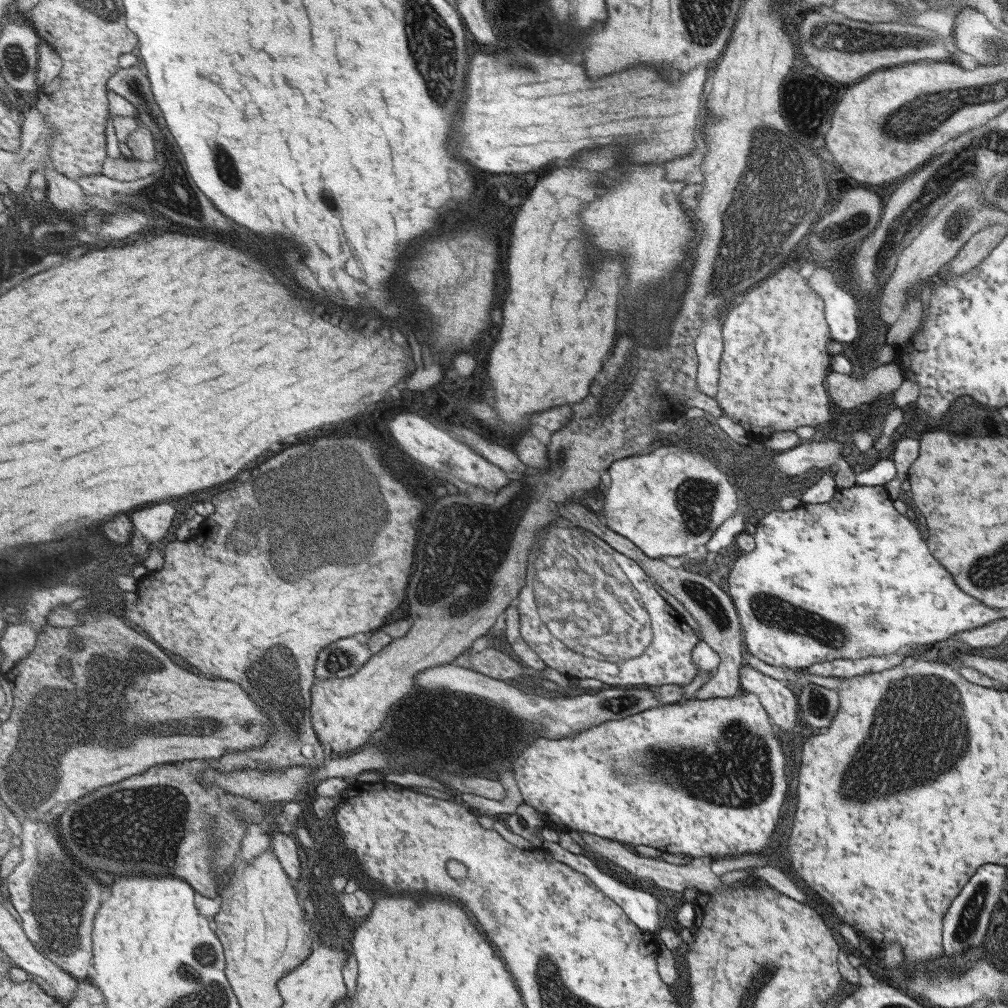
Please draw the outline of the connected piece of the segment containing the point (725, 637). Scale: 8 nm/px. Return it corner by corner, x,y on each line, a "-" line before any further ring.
573,499
567,501
563,506
564,512
569,512
579,527
586,528
595,536
600,536
601,540
605,540
607,547
611,551
620,552
627,556
630,560
637,562
639,568
643,568
643,572
653,582
656,583
662,590
671,594
679,603
689,611
691,617
699,626
699,640
706,642
719,656
719,664
715,668
713,674
709,676
708,680
697,689
693,694
692,699
708,700
708,699
725,699
735,696
735,692
739,689
738,672
740,666
743,664
743,656
741,656
741,640
739,635
740,625
738,616
733,606
733,602
729,599
726,592
722,592
718,586
713,584
711,580
707,580
705,576
699,574
691,574
691,572
683,572
679,568
671,568
664,564
659,559
651,559
645,557
643,552
639,550
627,538
609,530
607,526
599,523
595,518
594,513
589,510
579,499
579,505
573,504

